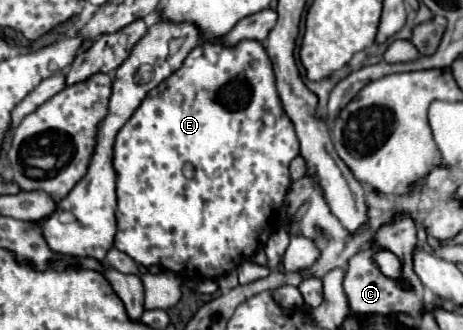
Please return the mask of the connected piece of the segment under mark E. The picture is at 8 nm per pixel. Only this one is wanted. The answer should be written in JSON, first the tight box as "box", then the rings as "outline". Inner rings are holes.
{"box":[114,39,300,281],"outline":[[[246,39],[246,41],[240,41],[236,47],[222,47],[220,43],[206,43],[206,45],[194,47],[194,49],[188,53],[188,57],[184,59],[182,67],[180,67],[176,73],[172,73],[168,79],[164,79],[156,89],[152,89],[152,91],[146,95],[146,99],[140,103],[140,107],[134,111],[134,115],[126,121],[126,125],[118,131],[118,137],[116,137],[116,143],[114,143],[114,171],[116,171],[116,191],[118,191],[118,209],[116,209],[118,231],[116,231],[114,247],[120,249],[120,251],[124,251],[124,253],[128,253],[136,263],[140,263],[140,265],[144,265],[144,267],[158,265],[158,267],[164,269],[164,271],[172,271],[172,273],[178,275],[178,277],[190,277],[190,279],[194,279],[194,281],[198,281],[198,279],[218,279],[218,277],[222,277],[224,273],[234,271],[240,263],[244,263],[244,261],[240,261],[240,259],[250,259],[258,249],[262,249],[262,247],[266,245],[268,237],[276,231],[276,217],[282,217],[282,215],[280,215],[280,213],[282,213],[282,207],[284,207],[282,203],[284,203],[284,197],[286,197],[288,187],[290,187],[288,165],[290,165],[290,161],[292,161],[298,153],[300,153],[298,137],[296,137],[296,131],[294,131],[294,125],[292,125],[290,117],[284,113],[284,109],[282,109],[282,105],[280,105],[280,97],[278,97],[278,93],[276,93],[276,79],[274,79],[274,73],[272,73],[272,63],[270,63],[270,59],[268,59],[268,53],[266,53],[264,45],[262,45],[260,41],[250,41],[250,39]]]}

